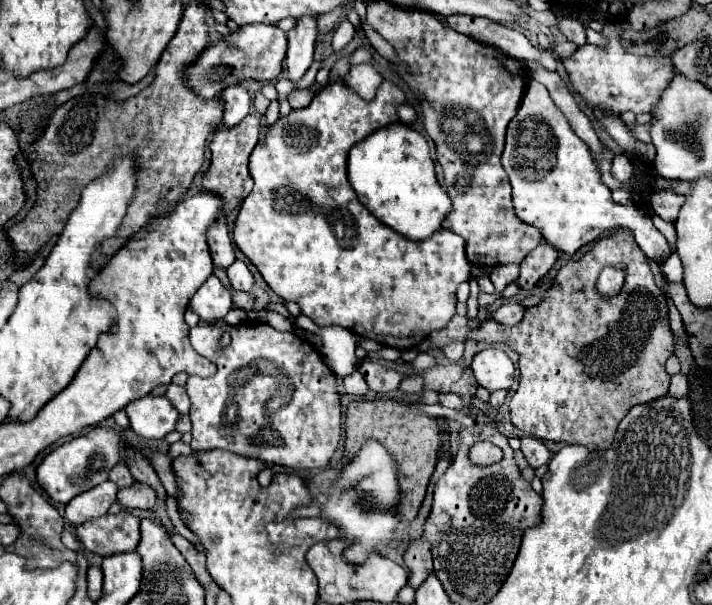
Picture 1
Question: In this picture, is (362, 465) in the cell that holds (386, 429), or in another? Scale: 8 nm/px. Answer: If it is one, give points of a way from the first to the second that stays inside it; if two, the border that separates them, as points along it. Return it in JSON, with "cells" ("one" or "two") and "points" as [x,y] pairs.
{"cells":"two","points":[[343,462],[355,459],[364,443],[367,443],[370,439],[375,439],[375,442],[384,446],[385,450],[388,450],[392,457]]}

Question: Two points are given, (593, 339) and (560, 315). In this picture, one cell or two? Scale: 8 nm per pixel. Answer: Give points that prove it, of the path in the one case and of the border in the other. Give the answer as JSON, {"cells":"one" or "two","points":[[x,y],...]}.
{"cells":"one","points":[[578,322]]}

